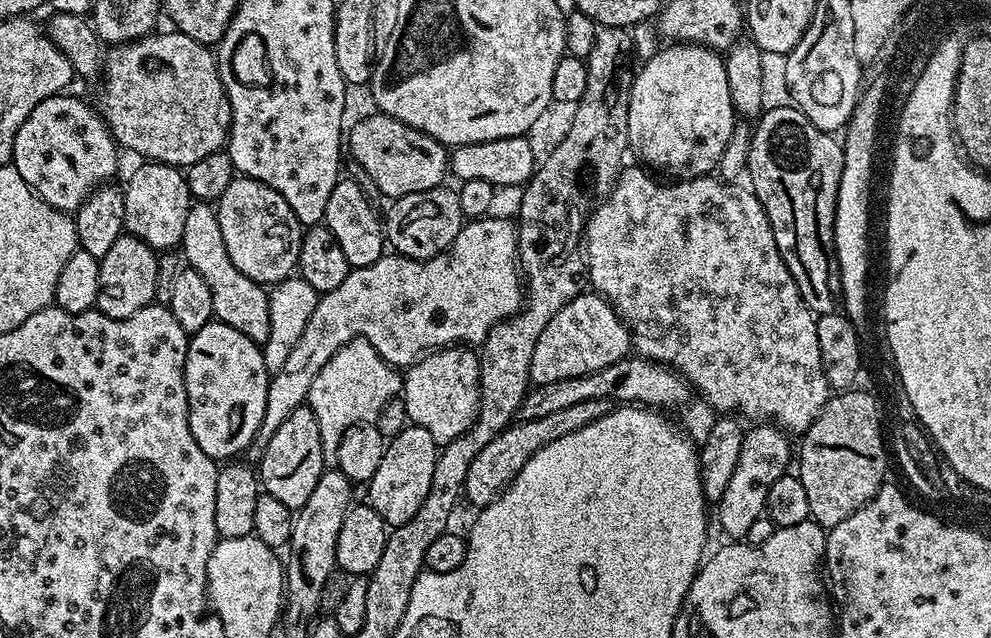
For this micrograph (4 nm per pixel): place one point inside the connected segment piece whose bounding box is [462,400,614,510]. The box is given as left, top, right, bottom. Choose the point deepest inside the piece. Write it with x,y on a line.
494,468

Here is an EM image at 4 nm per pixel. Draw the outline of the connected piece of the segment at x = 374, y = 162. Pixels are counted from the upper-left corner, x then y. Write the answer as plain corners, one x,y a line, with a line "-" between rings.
375,115
364,116
353,128
351,125
347,129
346,152
353,156
355,164
370,174
370,182
378,186
381,197
395,198
441,187
445,183
444,175
447,177
450,172
449,149
430,134
406,126
406,122
398,118

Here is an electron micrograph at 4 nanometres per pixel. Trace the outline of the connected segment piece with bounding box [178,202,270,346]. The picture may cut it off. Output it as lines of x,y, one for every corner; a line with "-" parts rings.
193,203
186,214
186,227
182,230
178,248
184,251
183,263
202,274
206,286
210,286
213,317
226,326
234,326
238,334
246,334
246,338
255,344
264,345
266,338
270,338
269,289
242,274
242,270
230,262
230,253
226,251
226,242
222,239
222,222
218,222
218,214
211,203

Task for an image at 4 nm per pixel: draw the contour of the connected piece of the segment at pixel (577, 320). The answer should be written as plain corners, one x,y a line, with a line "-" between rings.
584,290
546,322
546,330
534,346
534,358
530,358
530,378
538,385
589,376
625,359
632,351
632,333
610,301
595,290

